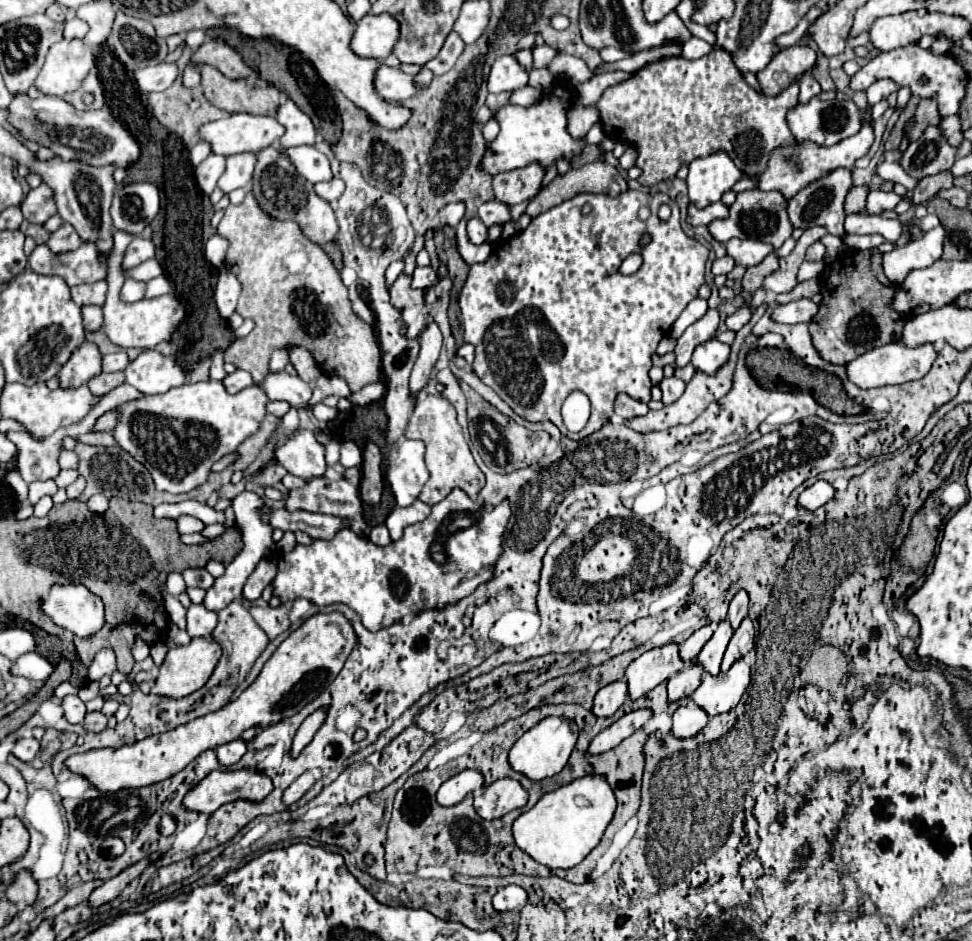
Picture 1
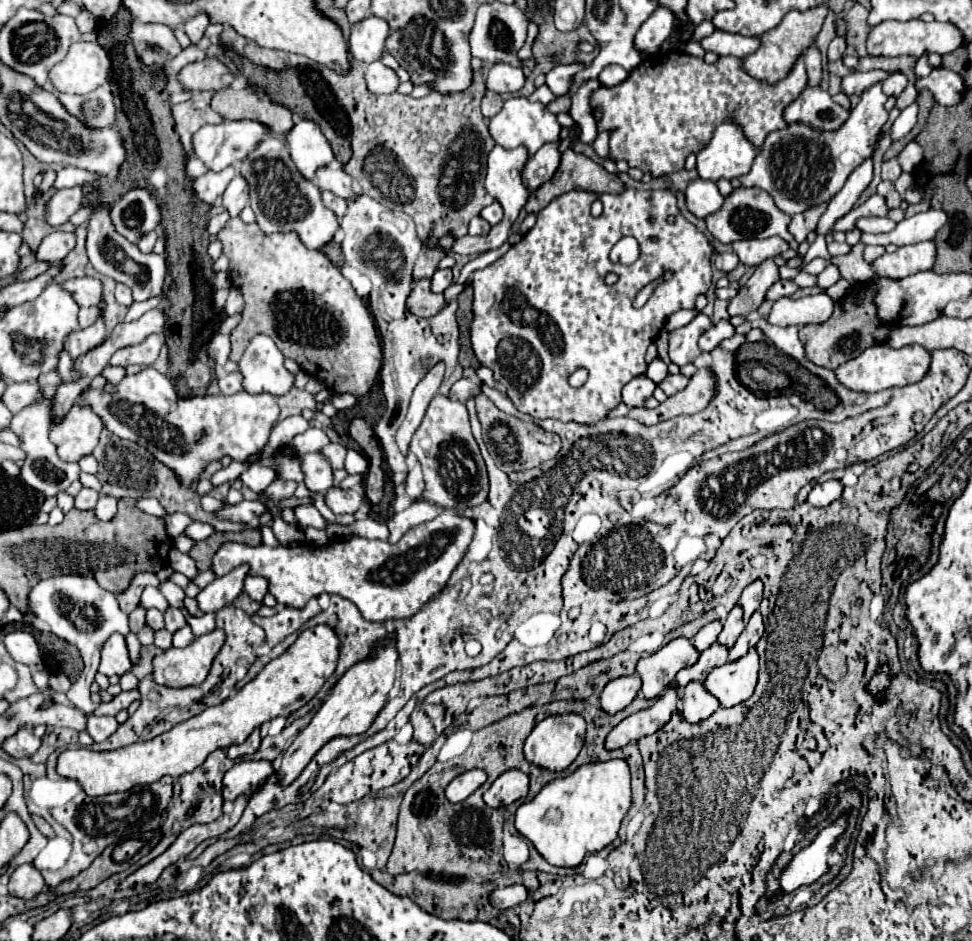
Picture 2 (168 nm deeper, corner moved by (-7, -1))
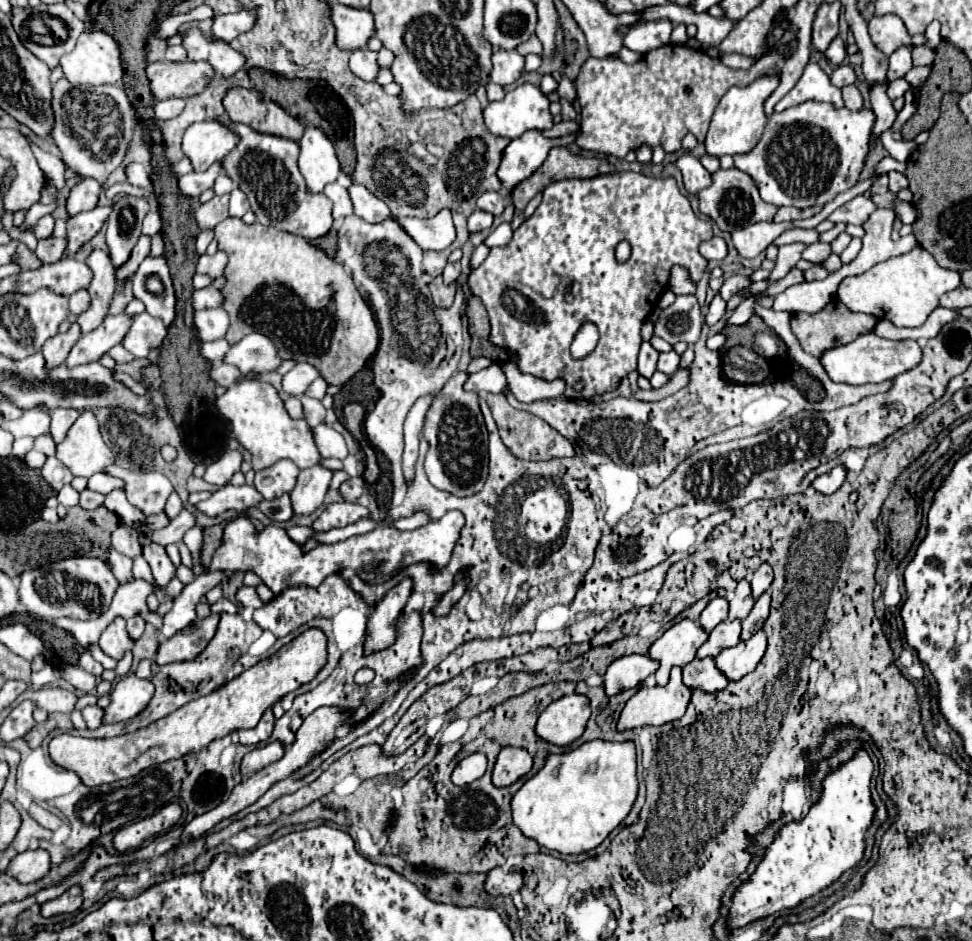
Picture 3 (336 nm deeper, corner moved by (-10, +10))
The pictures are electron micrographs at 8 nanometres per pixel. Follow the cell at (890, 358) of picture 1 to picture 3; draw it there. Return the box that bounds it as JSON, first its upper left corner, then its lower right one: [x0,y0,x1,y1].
[820,332,922,384]

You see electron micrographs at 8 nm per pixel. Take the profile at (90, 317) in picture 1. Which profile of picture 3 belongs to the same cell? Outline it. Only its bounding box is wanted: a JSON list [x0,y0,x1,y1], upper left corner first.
[70,290,90,316]

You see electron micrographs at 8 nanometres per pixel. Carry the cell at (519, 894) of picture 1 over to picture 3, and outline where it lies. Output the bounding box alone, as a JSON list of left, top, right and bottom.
[486,868,522,896]

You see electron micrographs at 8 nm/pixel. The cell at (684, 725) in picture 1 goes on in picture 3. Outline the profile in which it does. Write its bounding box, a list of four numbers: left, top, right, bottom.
[682,658,728,694]

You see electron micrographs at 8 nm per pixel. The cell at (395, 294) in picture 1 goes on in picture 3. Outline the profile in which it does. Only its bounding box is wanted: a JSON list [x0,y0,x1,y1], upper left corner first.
[428,276,456,308]

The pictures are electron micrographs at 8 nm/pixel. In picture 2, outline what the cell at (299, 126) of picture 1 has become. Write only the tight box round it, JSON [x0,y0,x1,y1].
[285,119,333,181]

